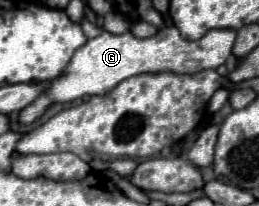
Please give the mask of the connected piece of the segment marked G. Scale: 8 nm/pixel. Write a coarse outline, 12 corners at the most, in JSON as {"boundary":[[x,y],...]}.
{"boundary":[[234,30],[184,40],[102,32],[20,110],[36,122],[52,104],[104,96],[136,74],[196,74],[230,56]]}

